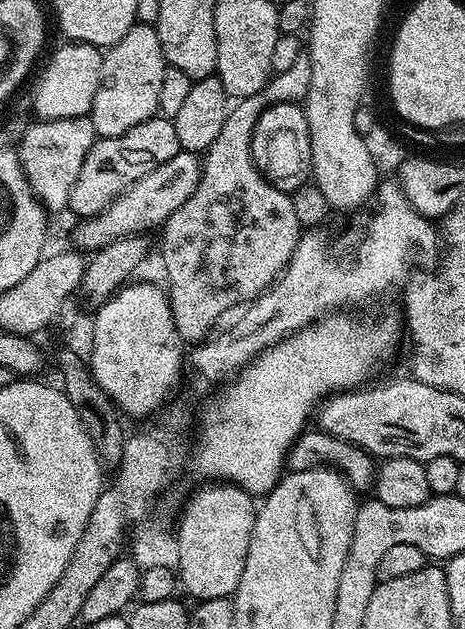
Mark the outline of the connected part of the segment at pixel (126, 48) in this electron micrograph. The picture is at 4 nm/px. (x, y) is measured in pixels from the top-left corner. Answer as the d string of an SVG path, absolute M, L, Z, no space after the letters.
M134 23L131 31L119 39L119 43L104 50L99 87L87 115L98 138L118 137L131 131L131 127L139 127L139 123L158 116L159 90L166 64L159 35L152 24Z

